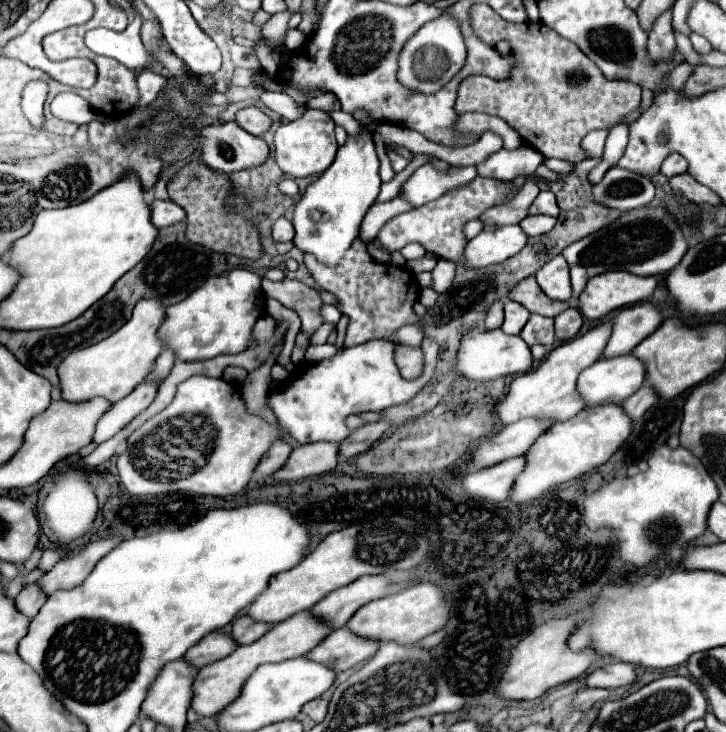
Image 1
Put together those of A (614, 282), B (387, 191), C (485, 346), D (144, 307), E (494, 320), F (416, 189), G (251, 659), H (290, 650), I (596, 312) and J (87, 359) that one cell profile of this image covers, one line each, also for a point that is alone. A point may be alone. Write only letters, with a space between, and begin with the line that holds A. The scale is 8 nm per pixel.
A I
B
C
D J
E
F
G H

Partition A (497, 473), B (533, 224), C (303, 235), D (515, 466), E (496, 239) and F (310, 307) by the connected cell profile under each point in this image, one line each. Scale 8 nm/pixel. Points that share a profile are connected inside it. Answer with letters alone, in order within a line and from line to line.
A D
B
C
E
F

